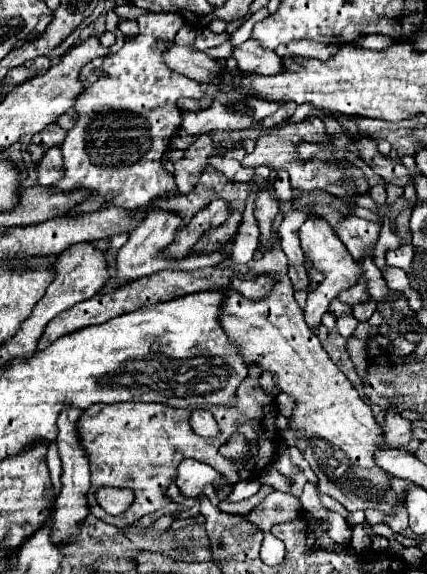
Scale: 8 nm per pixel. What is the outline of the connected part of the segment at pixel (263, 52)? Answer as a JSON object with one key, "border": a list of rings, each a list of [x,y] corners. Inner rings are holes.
{"border":[[[249,39],[243,45],[235,47],[233,57],[239,63],[239,69],[245,73],[255,73],[255,75],[277,75],[281,73],[283,61],[275,55],[275,51],[263,49],[257,39]]]}

